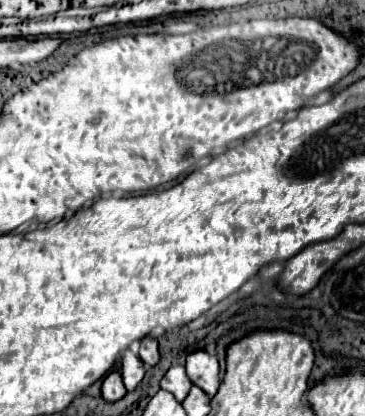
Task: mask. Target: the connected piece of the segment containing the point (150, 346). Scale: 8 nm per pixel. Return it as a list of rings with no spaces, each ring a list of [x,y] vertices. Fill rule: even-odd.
[[[143,338],[141,340],[139,358],[147,366],[155,366],[159,362],[159,350],[157,350],[157,340],[155,338]]]

